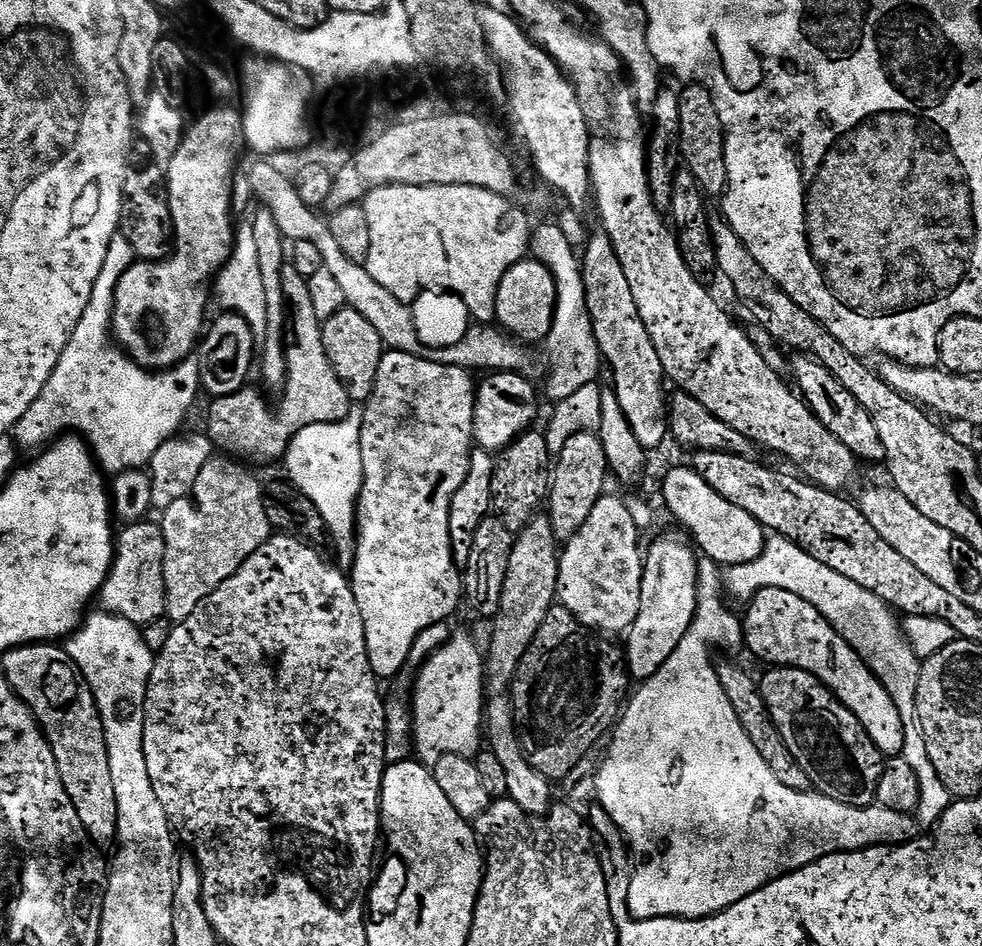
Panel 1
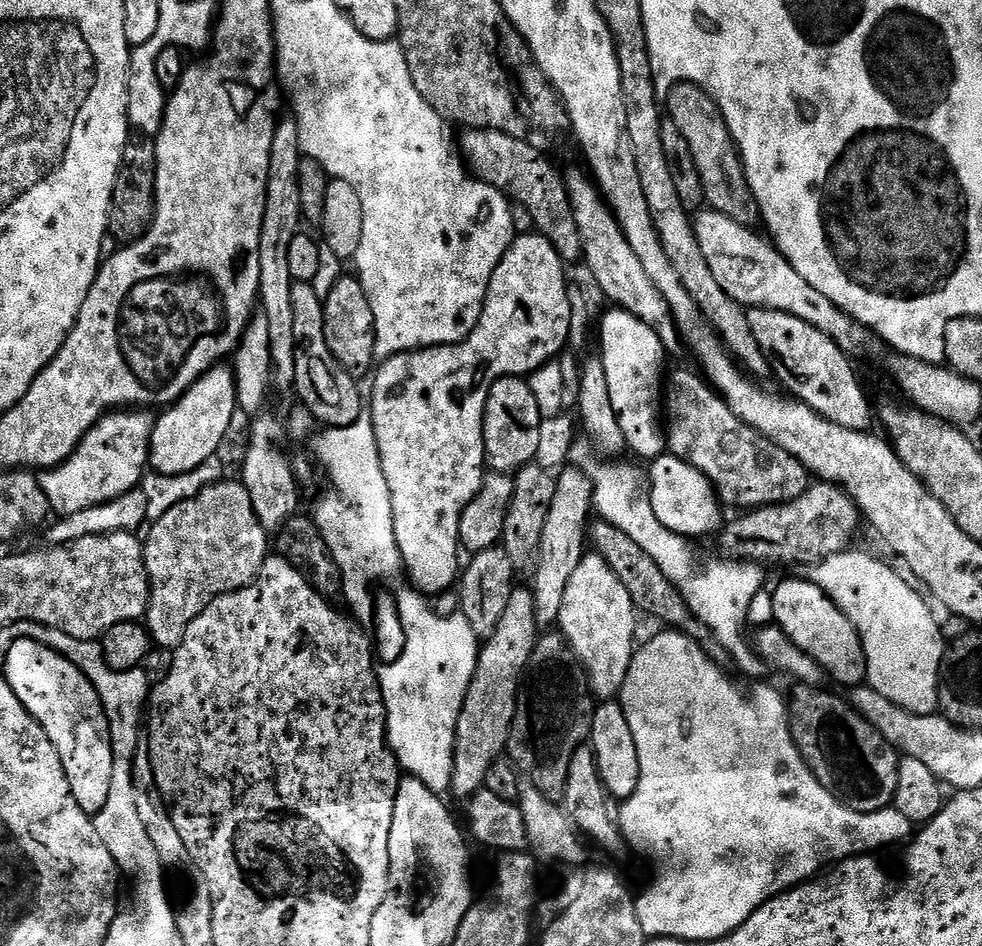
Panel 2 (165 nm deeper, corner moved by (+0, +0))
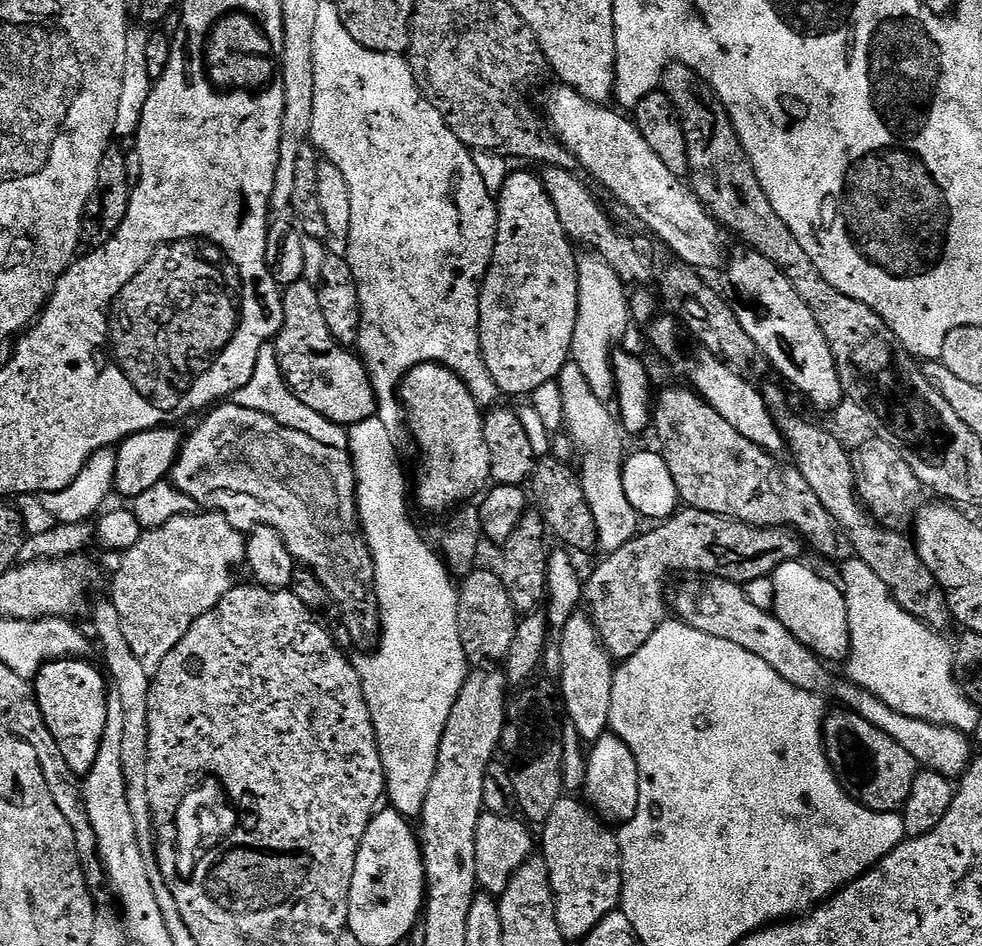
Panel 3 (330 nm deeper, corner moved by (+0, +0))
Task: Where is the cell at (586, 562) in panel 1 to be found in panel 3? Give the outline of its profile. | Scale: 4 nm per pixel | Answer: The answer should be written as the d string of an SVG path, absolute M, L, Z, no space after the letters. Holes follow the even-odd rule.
M580 610L566 622L564 630L559 633L558 643L562 654L562 670L558 687L564 702L564 711L567 718L573 719L574 725L578 726L578 734L581 735L582 740L593 742L607 733L610 728L608 719L614 661L600 640L591 615Z

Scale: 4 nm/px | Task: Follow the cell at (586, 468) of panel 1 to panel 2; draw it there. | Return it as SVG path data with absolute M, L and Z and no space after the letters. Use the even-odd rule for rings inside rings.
M565 467L555 481L554 502L550 502L550 510L546 514L536 570L530 576L536 623L544 630L551 629L560 619L562 594L566 592L566 582L570 582L571 575L578 568L578 562L586 555L586 531L590 526L588 515L591 517L594 512L592 481L583 468Z

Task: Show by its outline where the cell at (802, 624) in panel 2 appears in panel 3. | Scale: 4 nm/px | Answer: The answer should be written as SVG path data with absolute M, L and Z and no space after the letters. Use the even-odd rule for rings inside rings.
M791 560L770 577L772 583L771 611L794 634L802 646L806 646L815 656L825 662L847 661L852 650L852 635L848 621L848 603L839 583L831 584L824 576L819 576L812 568L807 568L800 560Z

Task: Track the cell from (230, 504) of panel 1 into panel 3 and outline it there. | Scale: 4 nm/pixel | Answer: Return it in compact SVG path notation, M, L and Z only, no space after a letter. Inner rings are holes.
M199 510L185 516L171 518L164 526L157 529L141 531L138 542L122 555L122 566L114 573L111 604L118 610L118 618L122 618L122 634L126 634L126 642L130 642L130 650L134 650L134 658L138 658L150 677L158 674L158 666L162 666L162 658L186 638L186 630L202 618L234 586L232 575L236 567L243 565L248 558L248 542L245 533L240 532L220 512Z

